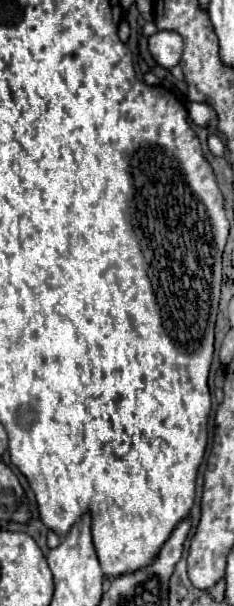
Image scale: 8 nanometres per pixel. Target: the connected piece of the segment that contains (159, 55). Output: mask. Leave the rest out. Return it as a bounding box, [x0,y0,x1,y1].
[148,32,182,68]

